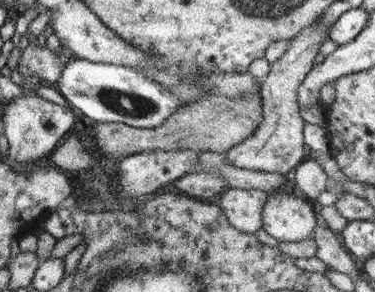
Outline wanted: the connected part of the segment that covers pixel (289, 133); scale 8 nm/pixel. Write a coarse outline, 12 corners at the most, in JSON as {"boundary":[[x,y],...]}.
{"boundary":[[321,16],[262,81],[262,122],[226,152],[287,174],[305,153],[300,83],[328,40]]}

